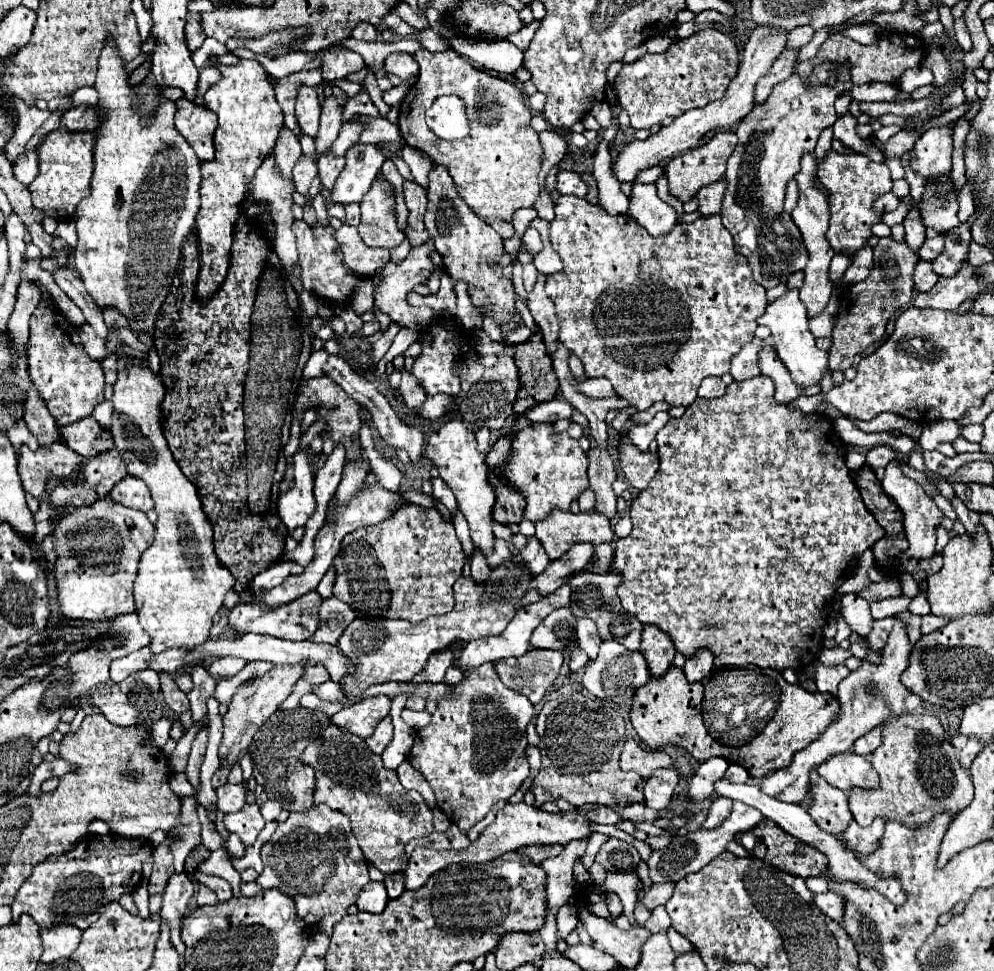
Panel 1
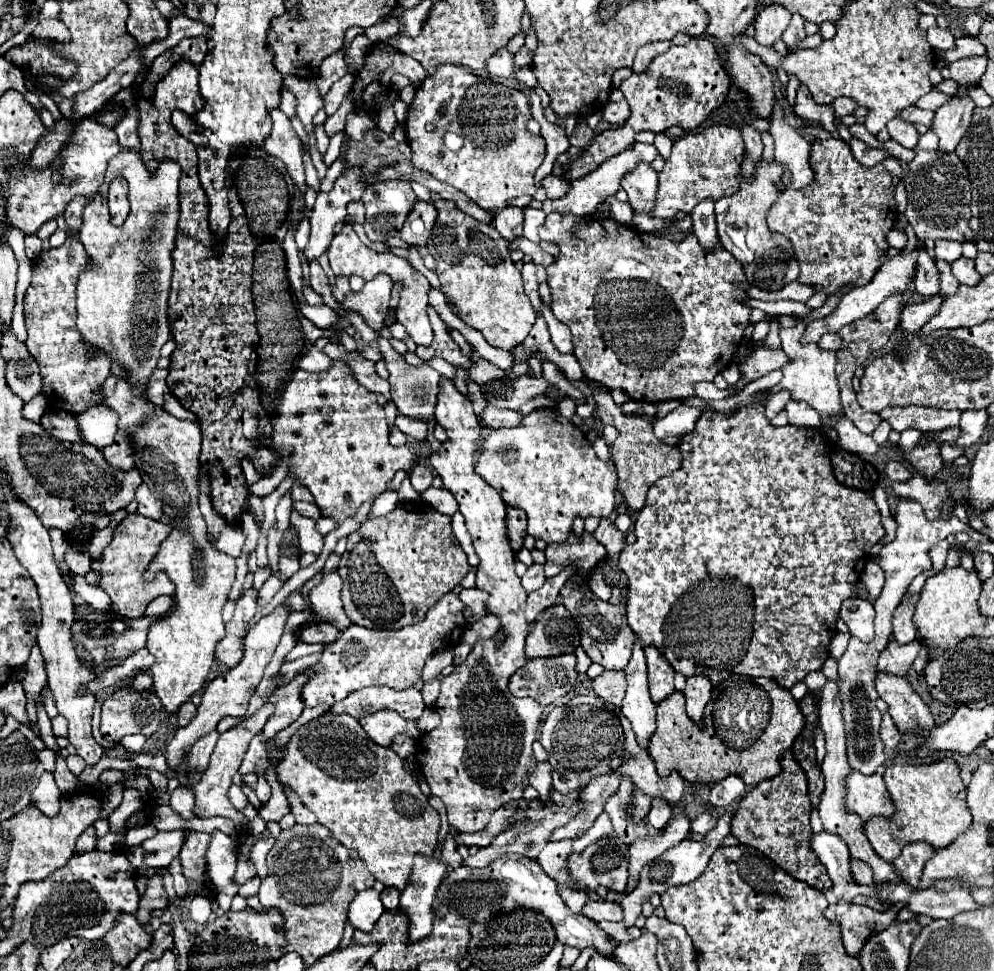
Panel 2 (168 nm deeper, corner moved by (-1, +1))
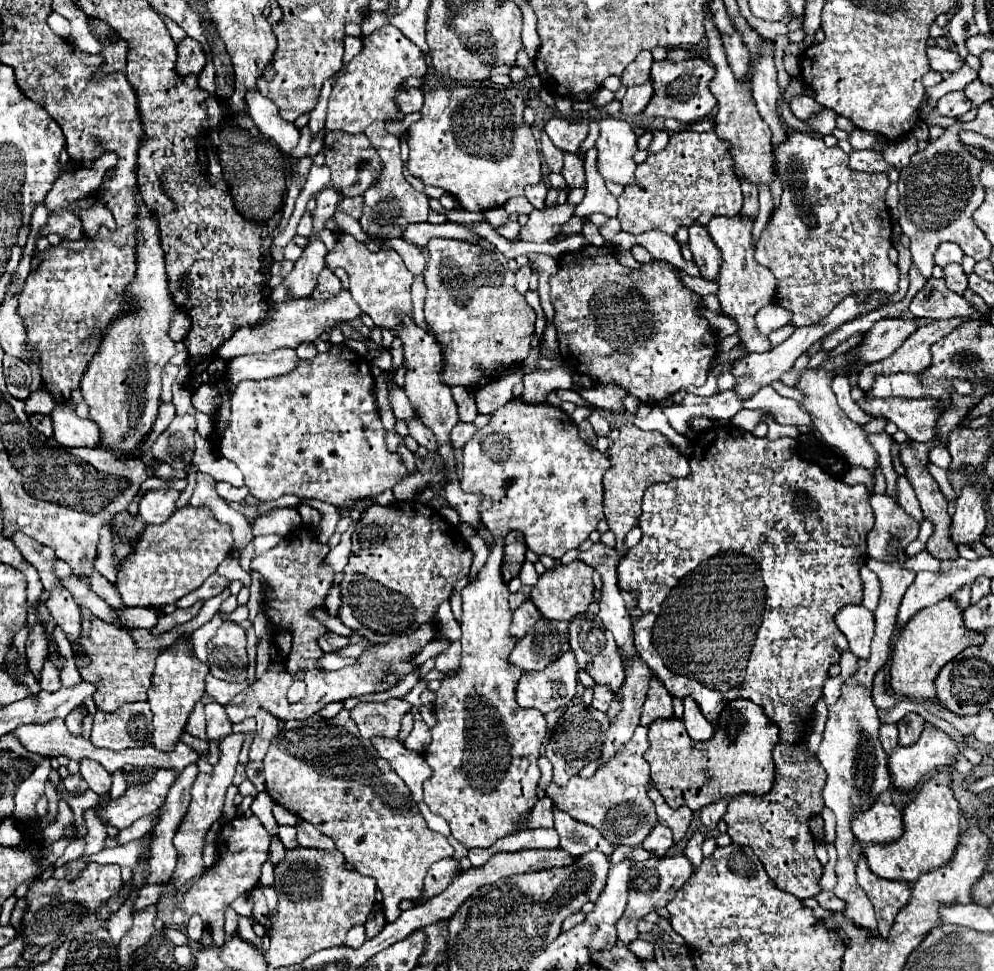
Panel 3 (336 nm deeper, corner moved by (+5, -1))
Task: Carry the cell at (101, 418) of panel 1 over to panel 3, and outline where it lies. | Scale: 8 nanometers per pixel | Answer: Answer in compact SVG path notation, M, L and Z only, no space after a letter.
M65 404L57 406L51 412L53 420L53 440L65 448L95 448L99 446L99 428L89 418L79 418L75 410L67 408Z

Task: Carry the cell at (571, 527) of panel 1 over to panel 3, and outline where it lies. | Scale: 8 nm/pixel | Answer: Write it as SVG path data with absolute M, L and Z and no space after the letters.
M575 560L567 566L557 564L555 570L547 570L543 576L539 576L537 586L531 592L531 600L547 620L561 620L571 622L575 616L587 612L589 604L593 602L593 580L591 580L593 568L585 566L583 562Z

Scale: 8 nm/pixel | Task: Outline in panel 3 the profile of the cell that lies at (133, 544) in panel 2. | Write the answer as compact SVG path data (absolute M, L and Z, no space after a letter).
M183 506L163 526L147 526L131 556L117 574L117 590L125 606L165 606L175 604L185 594L197 590L207 576L231 554L231 526L215 520L209 508Z

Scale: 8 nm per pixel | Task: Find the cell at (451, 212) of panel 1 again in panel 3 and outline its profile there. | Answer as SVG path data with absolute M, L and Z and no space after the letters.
M433 238L427 250L425 322L441 344L441 380L447 386L483 386L501 378L513 364L523 364L531 352L537 316L517 292L507 258L487 240L469 244Z

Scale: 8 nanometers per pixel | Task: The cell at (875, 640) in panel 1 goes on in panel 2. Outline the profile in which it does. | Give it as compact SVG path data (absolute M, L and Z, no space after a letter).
M889 640L889 644L885 646L885 650L879 656L877 670L905 676L907 668L913 664L919 652L921 652L921 640L913 640L911 644L905 644L905 646L897 644L895 640Z

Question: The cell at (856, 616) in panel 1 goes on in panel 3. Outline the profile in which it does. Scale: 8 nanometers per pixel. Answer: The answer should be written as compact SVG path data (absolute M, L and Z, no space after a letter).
M845 606L835 616L835 622L839 630L849 640L849 650L857 656L867 660L869 658L869 646L873 638L873 612L869 612L865 606Z

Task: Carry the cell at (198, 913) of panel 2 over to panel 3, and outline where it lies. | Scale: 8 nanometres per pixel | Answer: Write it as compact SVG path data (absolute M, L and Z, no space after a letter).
M191 916L189 922L187 922L187 936L189 936L189 940L197 942L201 938L201 934L203 934L203 922L201 922L201 918L199 916Z

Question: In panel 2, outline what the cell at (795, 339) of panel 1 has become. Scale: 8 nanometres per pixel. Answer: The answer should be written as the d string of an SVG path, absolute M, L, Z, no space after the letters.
M795 324L793 328L781 328L779 334L783 342L783 352L789 356L789 362L781 366L783 380L775 388L791 390L793 400L805 400L819 414L839 414L841 400L839 400L839 388L835 378L835 352L823 350L817 344L801 344L803 332L805 332L805 324Z

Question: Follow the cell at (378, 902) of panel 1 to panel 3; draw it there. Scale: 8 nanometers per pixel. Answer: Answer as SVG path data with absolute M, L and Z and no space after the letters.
M353 926L349 930L343 946L347 946L347 948L359 948L363 942L365 942L365 928L363 926Z

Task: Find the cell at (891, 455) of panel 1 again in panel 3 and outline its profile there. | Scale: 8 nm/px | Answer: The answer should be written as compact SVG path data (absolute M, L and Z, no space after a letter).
M899 476L899 482L897 482L897 492L899 492L899 504L903 506L903 510L915 520L915 522L923 522L925 516L923 516L923 510L919 506L919 500L909 484L909 480L905 476Z

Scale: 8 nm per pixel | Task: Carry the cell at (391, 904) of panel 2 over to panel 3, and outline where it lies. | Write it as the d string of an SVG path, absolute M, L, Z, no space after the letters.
M375 908L375 910L371 912L371 918L367 918L367 922L365 922L367 940L371 940L375 934L379 934L379 930L383 930L383 926L385 926L383 910L381 910L381 908Z

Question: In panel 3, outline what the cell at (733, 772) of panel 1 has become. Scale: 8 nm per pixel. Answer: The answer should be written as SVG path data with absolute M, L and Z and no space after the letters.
M727 800L713 802L713 804L705 806L703 812L699 812L699 820L705 826L705 830L715 830L717 824L719 824L719 820L723 818L725 810L727 810Z

